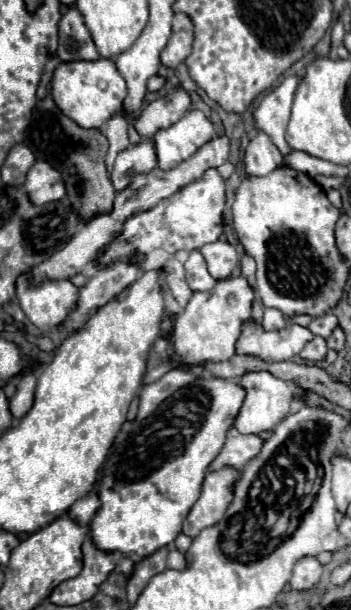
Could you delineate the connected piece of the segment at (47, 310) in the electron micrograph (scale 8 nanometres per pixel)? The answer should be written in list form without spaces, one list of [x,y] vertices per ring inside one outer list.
[[[22,274],[16,280],[16,298],[26,318],[46,332],[66,322],[78,304],[78,288],[70,280],[46,280],[40,286],[28,286]]]

